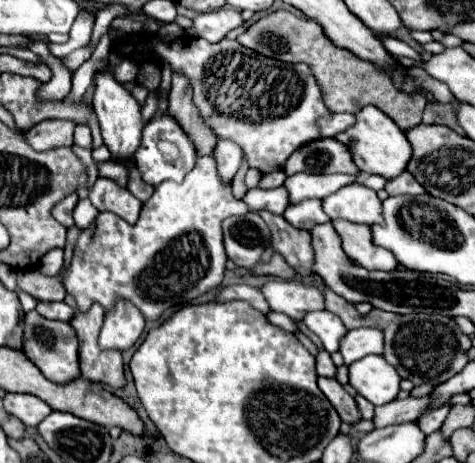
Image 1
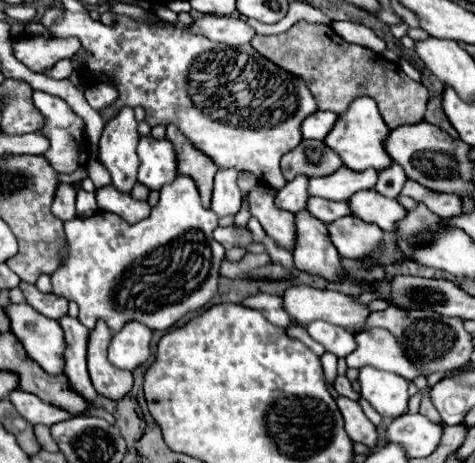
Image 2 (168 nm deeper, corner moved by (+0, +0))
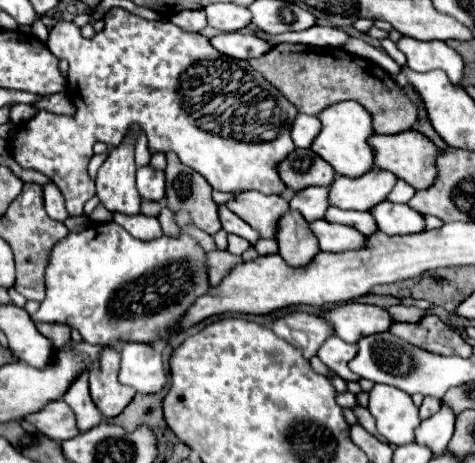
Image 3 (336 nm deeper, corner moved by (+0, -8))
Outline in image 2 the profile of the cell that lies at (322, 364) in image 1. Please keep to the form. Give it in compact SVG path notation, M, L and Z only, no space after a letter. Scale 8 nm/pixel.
M337 376L335 382L333 382L333 386L335 386L335 390L337 390L341 396L347 396L347 398L351 398L351 400L359 400L359 394L351 390L351 382L349 382L345 376Z

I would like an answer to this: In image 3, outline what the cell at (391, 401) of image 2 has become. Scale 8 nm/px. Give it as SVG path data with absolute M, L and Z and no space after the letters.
M375 384L369 392L369 412L377 420L377 430L393 446L411 442L417 424L421 424L419 410L411 396L383 384Z

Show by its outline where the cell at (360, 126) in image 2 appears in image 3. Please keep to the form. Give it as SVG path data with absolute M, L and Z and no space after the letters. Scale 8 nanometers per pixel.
M337 102L317 114L321 120L321 132L313 140L311 150L321 156L327 164L333 166L337 174L343 176L361 176L373 168L373 152L367 144L367 138L373 134L373 120L367 110L357 102Z

